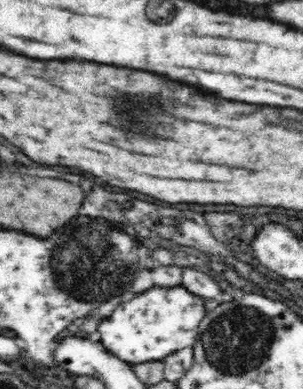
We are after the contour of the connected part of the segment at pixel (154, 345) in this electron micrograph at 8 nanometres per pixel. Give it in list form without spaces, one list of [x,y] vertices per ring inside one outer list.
[[[182,285],[178,288],[146,290],[138,294],[134,300],[120,304],[110,318],[98,324],[100,342],[110,354],[130,364],[162,360],[164,356],[194,344],[198,336],[198,324],[204,318],[204,314],[204,302],[198,296],[184,290]]]

